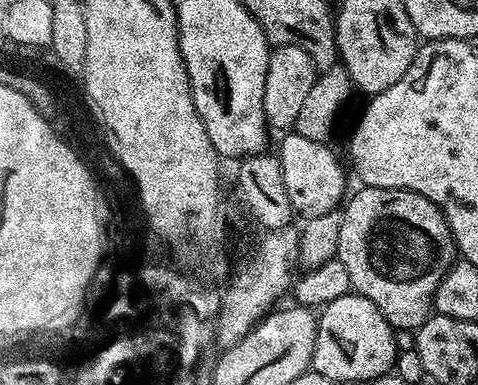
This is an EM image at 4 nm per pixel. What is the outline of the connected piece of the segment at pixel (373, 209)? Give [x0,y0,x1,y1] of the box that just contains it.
[336,188,457,331]

